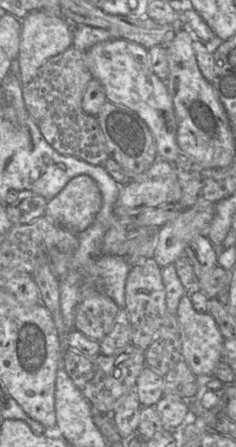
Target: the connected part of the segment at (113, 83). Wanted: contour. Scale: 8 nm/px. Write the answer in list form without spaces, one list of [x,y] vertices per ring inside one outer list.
[[[115,38],[93,45],[84,52],[84,61],[93,78],[98,79],[105,88],[107,100],[134,111],[149,127],[156,143],[157,159],[174,163],[181,153],[177,143],[178,123],[171,95],[166,82],[161,80],[153,71],[149,50],[128,40]]]

